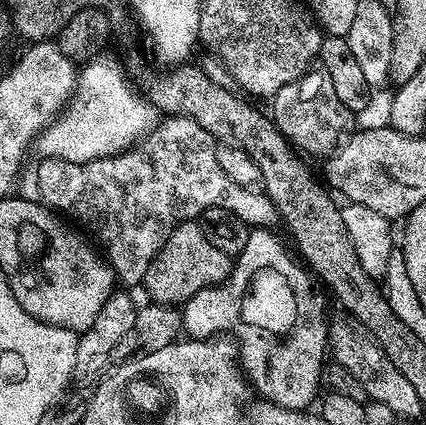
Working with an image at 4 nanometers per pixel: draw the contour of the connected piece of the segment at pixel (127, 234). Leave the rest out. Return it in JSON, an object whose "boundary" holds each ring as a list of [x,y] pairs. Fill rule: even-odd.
{"boundary":[[[168,116],[160,120],[138,145],[115,157],[78,165],[60,157],[44,156],[35,169],[35,185],[39,188],[37,197],[56,214],[68,213],[76,226],[84,225],[103,244],[101,253],[112,274],[127,285],[138,286],[171,232],[183,221],[198,219],[209,207],[225,207],[225,211],[233,211],[233,215],[240,217],[248,227],[267,227],[272,224],[271,220],[276,220],[275,204],[266,195],[236,184],[221,171],[215,154],[216,144],[209,131],[193,123],[193,119]]]}

